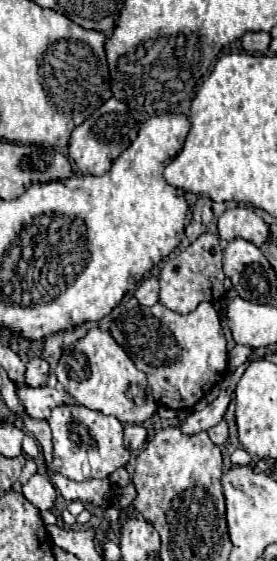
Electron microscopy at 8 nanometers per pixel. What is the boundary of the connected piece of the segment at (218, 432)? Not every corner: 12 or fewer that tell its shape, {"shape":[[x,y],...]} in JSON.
{"shape":[[225,419],[210,428],[208,434],[220,446],[228,439]]}

